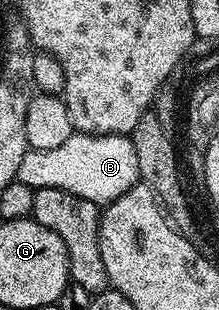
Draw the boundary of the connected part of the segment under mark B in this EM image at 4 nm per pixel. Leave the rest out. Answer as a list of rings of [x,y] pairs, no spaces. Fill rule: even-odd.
[[[74,131],[63,146],[55,150],[31,150],[23,158],[17,171],[17,179],[34,188],[67,190],[75,198],[87,198],[104,206],[131,190],[139,180],[139,162],[135,159],[135,146],[128,135],[92,136]]]

